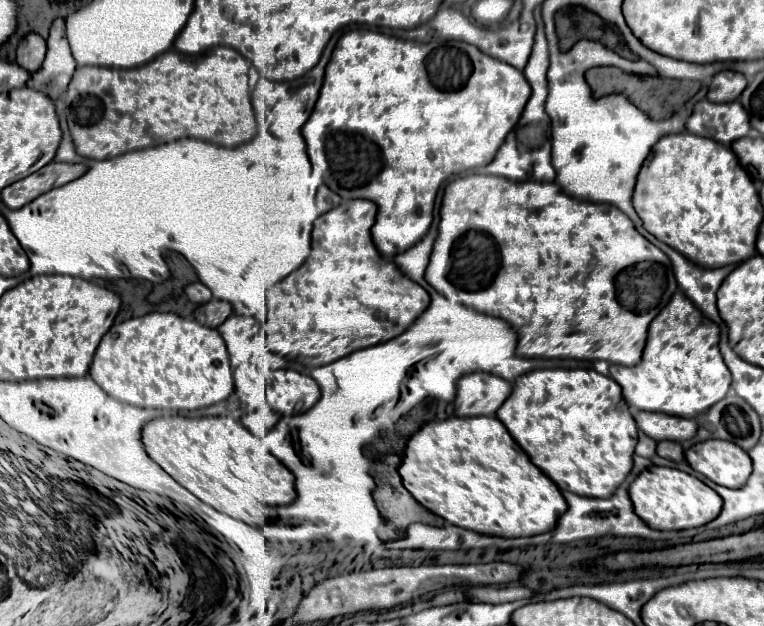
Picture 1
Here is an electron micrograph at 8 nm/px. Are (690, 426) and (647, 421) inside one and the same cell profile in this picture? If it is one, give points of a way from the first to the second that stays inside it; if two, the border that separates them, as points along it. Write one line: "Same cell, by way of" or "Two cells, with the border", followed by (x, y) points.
Same cell, by way of (688, 430), (667, 434)

